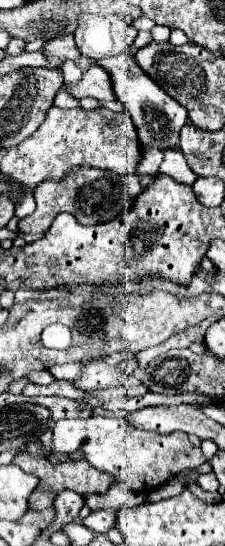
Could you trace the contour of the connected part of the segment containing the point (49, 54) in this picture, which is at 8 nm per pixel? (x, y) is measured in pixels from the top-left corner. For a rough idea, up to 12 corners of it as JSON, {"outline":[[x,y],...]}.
{"outline":[[71,34],[49,40],[41,48],[47,68],[79,62]]}

